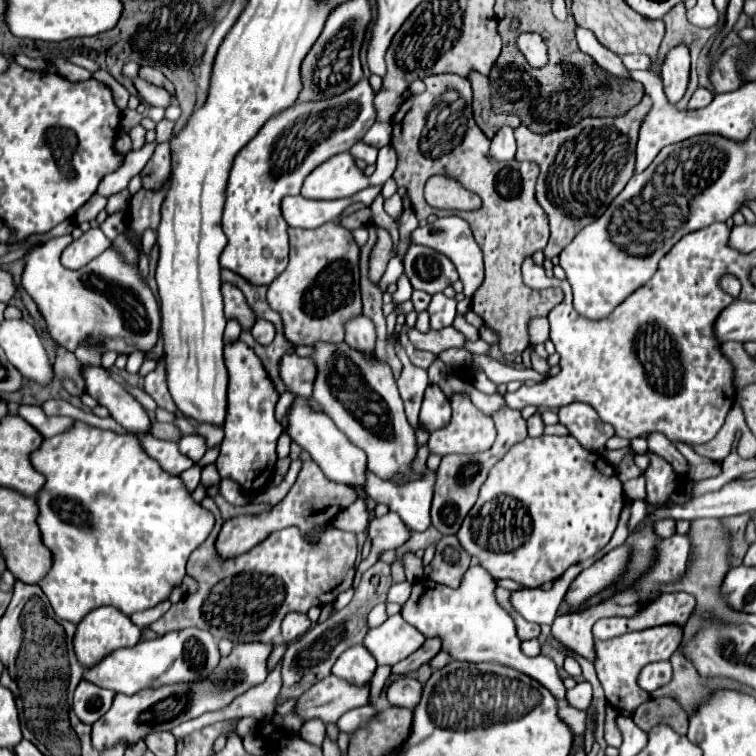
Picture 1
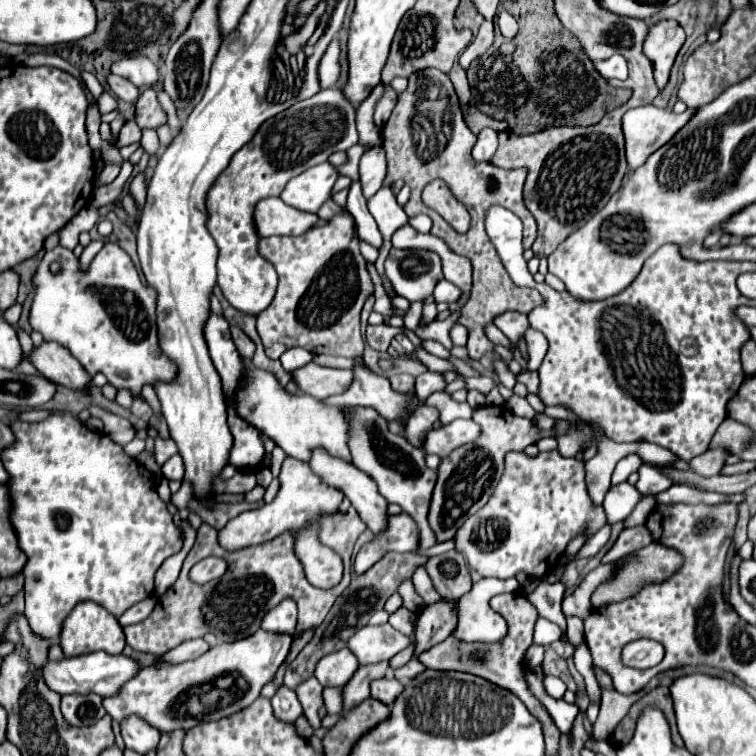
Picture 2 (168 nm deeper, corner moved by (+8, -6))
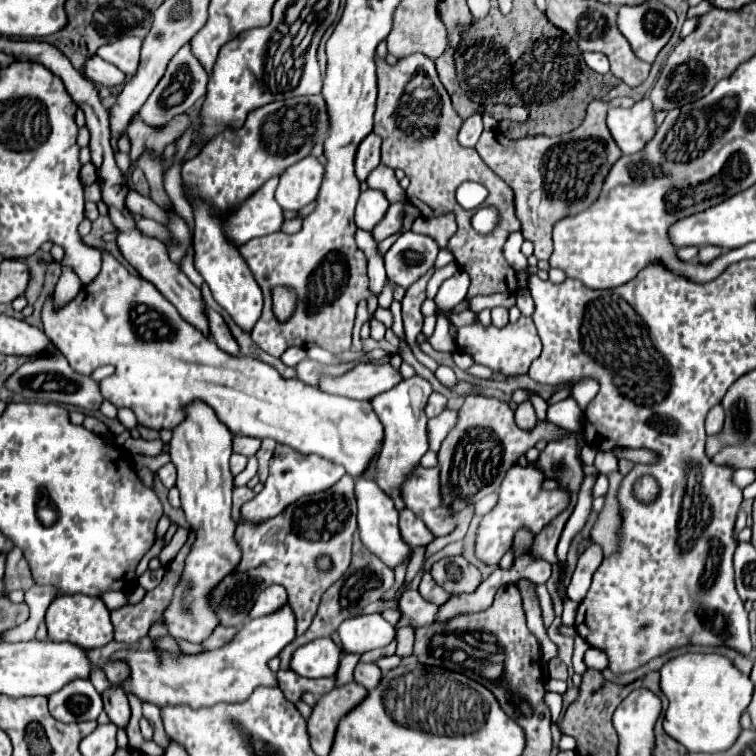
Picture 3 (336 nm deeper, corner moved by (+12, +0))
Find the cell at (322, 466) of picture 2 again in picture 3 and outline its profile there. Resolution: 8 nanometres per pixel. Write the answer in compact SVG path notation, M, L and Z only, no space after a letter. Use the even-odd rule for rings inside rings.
M368 480L368 482L360 482L360 488L356 488L356 500L358 500L358 532L360 532L362 544L392 570L404 562L410 562L412 548L400 536L398 512L392 500L388 500L388 494L380 492L374 480Z

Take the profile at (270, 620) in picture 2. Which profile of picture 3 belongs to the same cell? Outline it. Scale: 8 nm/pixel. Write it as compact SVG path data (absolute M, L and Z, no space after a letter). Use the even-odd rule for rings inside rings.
M272 584L266 590L262 590L260 596L256 598L256 604L250 610L250 618L264 616L268 612L276 612L276 608L280 608L284 604L286 604L286 590L278 584Z

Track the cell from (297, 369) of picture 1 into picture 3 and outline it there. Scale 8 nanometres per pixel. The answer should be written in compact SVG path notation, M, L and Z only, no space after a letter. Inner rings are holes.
M358 364L344 376L322 378L320 390L352 400L372 400L378 394L392 390L400 380L402 374L390 364Z

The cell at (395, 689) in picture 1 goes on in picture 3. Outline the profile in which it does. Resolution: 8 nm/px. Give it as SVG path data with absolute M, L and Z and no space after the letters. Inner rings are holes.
M358 662L356 670L354 670L354 680L358 684L362 684L366 690L372 690L376 688L376 684L380 682L380 668L376 664L366 664L366 662Z

